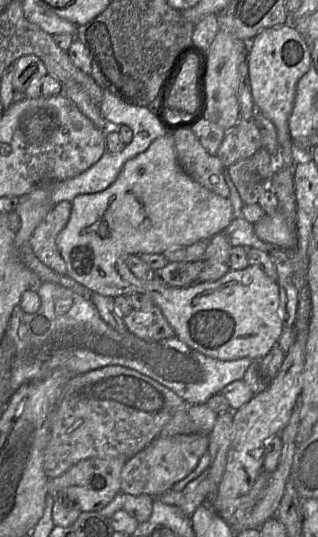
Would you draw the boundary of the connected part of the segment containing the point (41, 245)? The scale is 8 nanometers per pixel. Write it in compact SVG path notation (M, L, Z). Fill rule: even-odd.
M70 201L54 204L30 238L30 246L35 256L44 265L60 274L67 273L67 266L57 246L57 236L66 226L71 211Z

